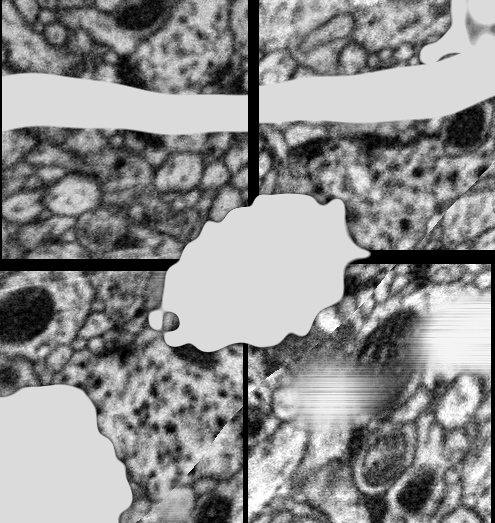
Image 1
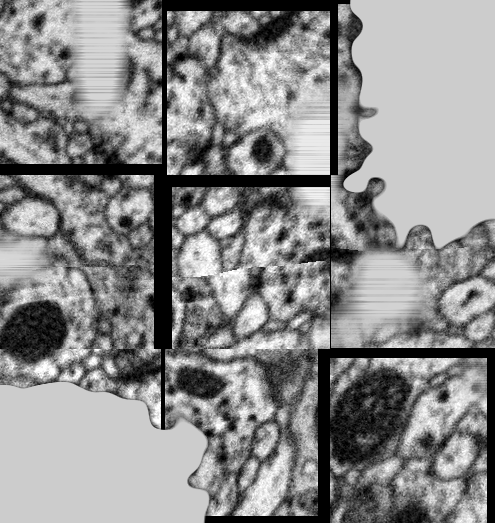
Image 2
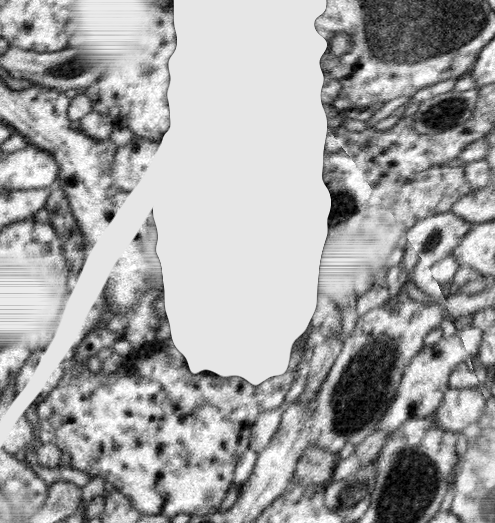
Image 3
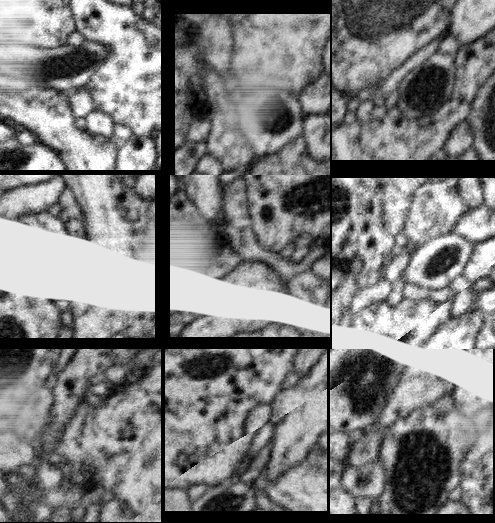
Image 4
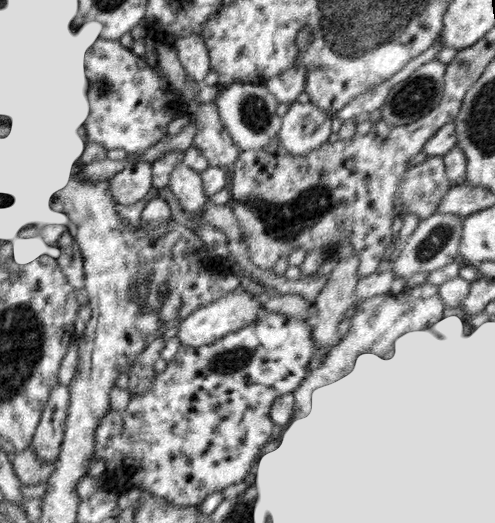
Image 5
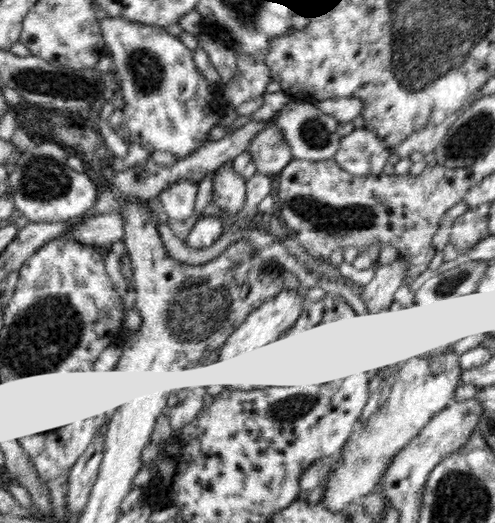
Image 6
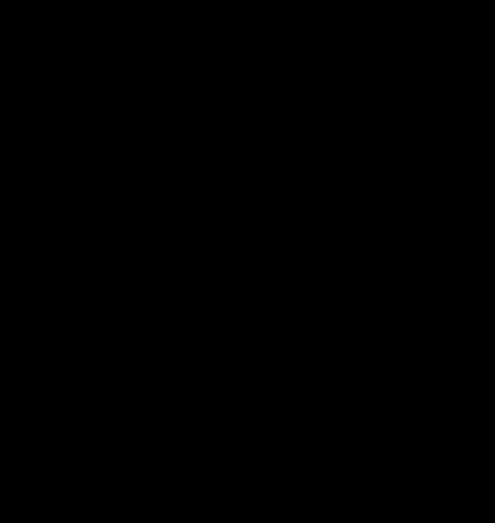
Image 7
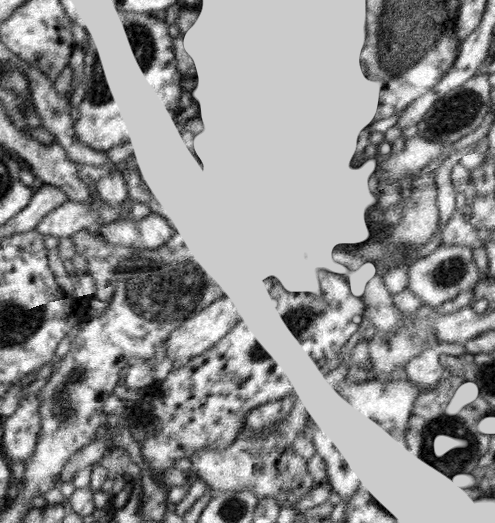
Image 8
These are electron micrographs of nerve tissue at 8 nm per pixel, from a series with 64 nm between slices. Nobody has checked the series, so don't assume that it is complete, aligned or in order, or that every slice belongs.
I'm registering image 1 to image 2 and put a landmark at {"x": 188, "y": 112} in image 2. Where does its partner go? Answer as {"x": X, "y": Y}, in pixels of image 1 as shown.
{"x": 207, "y": 40}

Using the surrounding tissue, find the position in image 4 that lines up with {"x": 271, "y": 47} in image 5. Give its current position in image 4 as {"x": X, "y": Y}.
{"x": 300, "y": 56}

